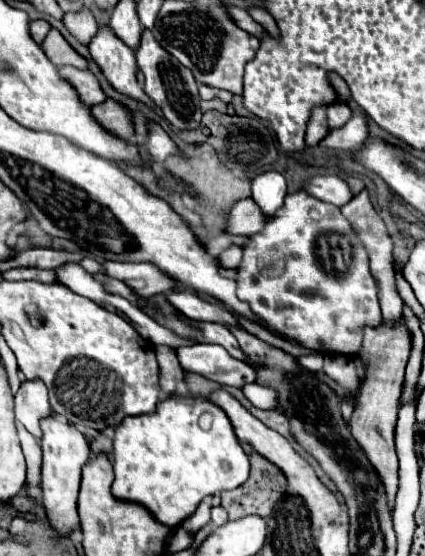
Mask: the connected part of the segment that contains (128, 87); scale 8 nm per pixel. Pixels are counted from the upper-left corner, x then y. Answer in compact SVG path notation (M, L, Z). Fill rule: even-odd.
M100 27L94 43L90 43L90 55L94 63L104 73L106 81L122 95L140 101L148 107L154 107L152 99L144 95L140 85L136 83L136 57L130 47L126 47L116 35L112 35L110 27Z

